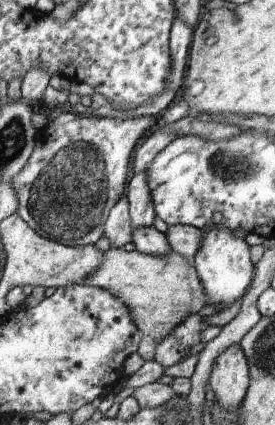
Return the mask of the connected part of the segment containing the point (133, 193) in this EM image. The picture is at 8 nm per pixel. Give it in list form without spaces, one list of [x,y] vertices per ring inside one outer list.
[[[147,169],[143,172],[135,172],[129,180],[126,197],[129,202],[129,212],[132,228],[139,226],[152,226],[155,220],[153,198],[149,194],[149,182],[147,182]]]

